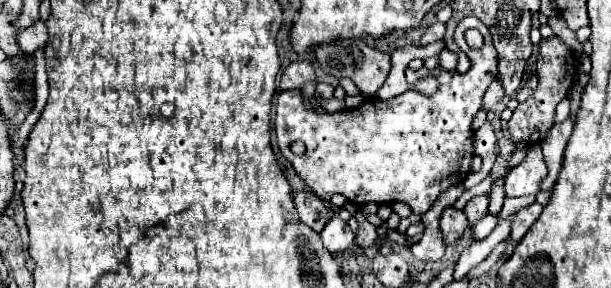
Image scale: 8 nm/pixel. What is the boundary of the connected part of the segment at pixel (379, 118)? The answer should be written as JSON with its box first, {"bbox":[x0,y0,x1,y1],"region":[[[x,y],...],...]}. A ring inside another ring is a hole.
{"bbox":[275,18,497,214],"region":[[[463,18],[453,37],[471,62],[465,74],[427,68],[405,70],[409,84],[415,84],[423,76],[437,78],[439,88],[431,96],[411,88],[391,100],[369,98],[359,108],[317,114],[305,108],[301,90],[285,90],[279,94],[275,116],[279,150],[313,194],[323,200],[329,200],[333,194],[343,194],[357,206],[399,200],[407,202],[415,214],[425,214],[439,194],[467,178],[473,160],[471,122],[481,108],[487,86],[497,74],[497,52],[487,26],[478,18]],[[475,26],[480,26],[484,38],[484,46],[480,49],[470,48],[464,38],[465,31]],[[295,140],[305,142],[305,156],[295,156],[291,152]]]}

